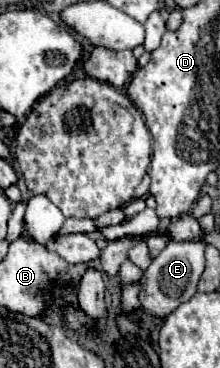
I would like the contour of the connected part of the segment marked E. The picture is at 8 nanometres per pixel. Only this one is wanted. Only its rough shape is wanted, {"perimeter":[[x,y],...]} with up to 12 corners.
{"perimeter":[[174,242],[140,280],[140,308],[170,316],[196,294],[204,242]]}

